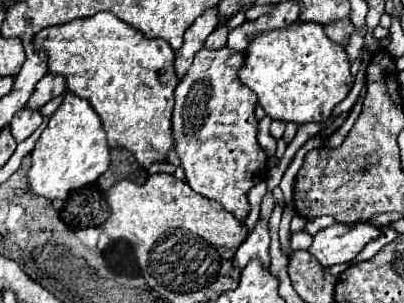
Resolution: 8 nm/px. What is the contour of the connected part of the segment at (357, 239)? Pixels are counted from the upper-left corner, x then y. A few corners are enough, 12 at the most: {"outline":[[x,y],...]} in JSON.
{"outline":[[372,223],[330,225],[308,249],[322,267],[352,261],[382,235]]}

